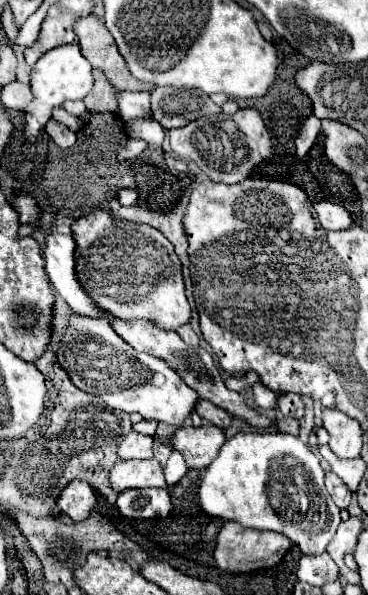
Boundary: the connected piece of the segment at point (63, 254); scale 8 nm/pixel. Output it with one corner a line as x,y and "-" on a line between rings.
46,236
44,242
44,260
46,260
46,274
50,276
50,282
54,290
68,302
68,306
76,314
100,318
106,316
112,320
110,314
102,312
90,296
80,286
76,272
74,272
74,240
72,236

